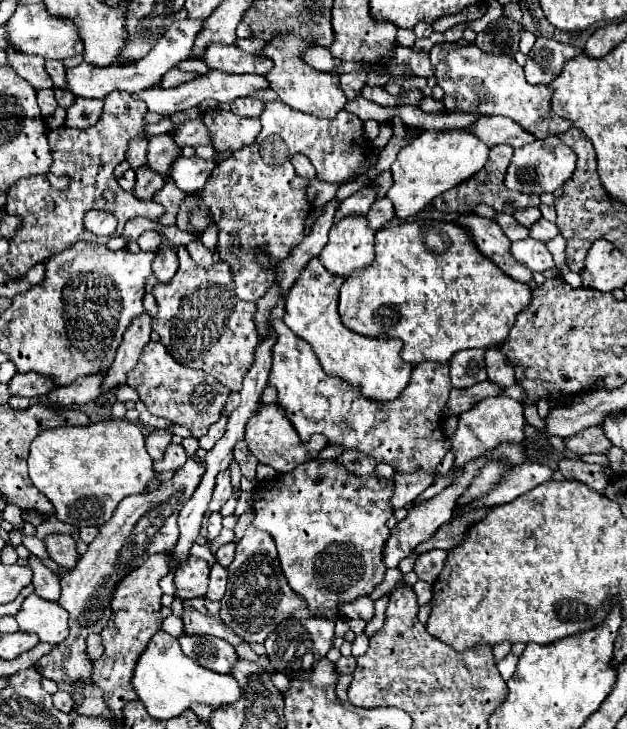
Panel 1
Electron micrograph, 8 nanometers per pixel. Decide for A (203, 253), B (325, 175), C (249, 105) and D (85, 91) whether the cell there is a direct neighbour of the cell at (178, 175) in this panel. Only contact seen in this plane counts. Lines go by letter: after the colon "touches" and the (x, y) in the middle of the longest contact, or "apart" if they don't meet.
A: apart
B: touches (207, 178)
C: apart
D: apart

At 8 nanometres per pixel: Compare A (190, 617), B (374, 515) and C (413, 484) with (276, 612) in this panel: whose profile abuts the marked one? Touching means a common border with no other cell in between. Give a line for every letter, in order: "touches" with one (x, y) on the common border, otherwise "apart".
A: touches (230, 628)
B: touches (279, 564)
C: apart

